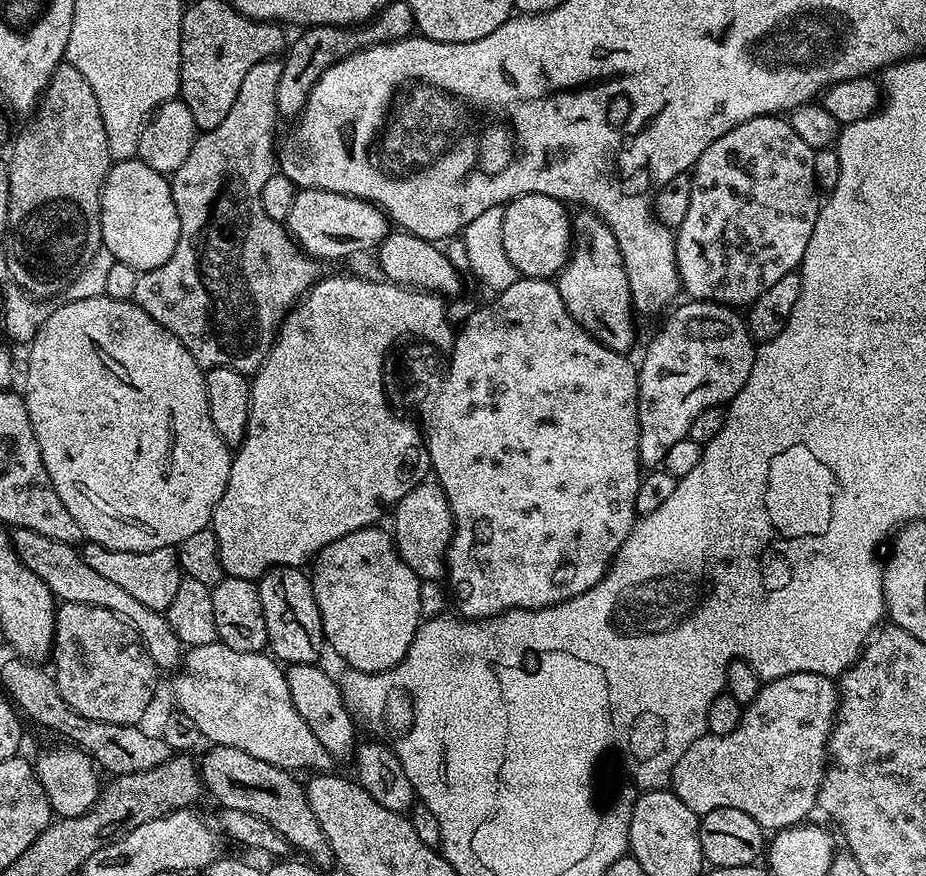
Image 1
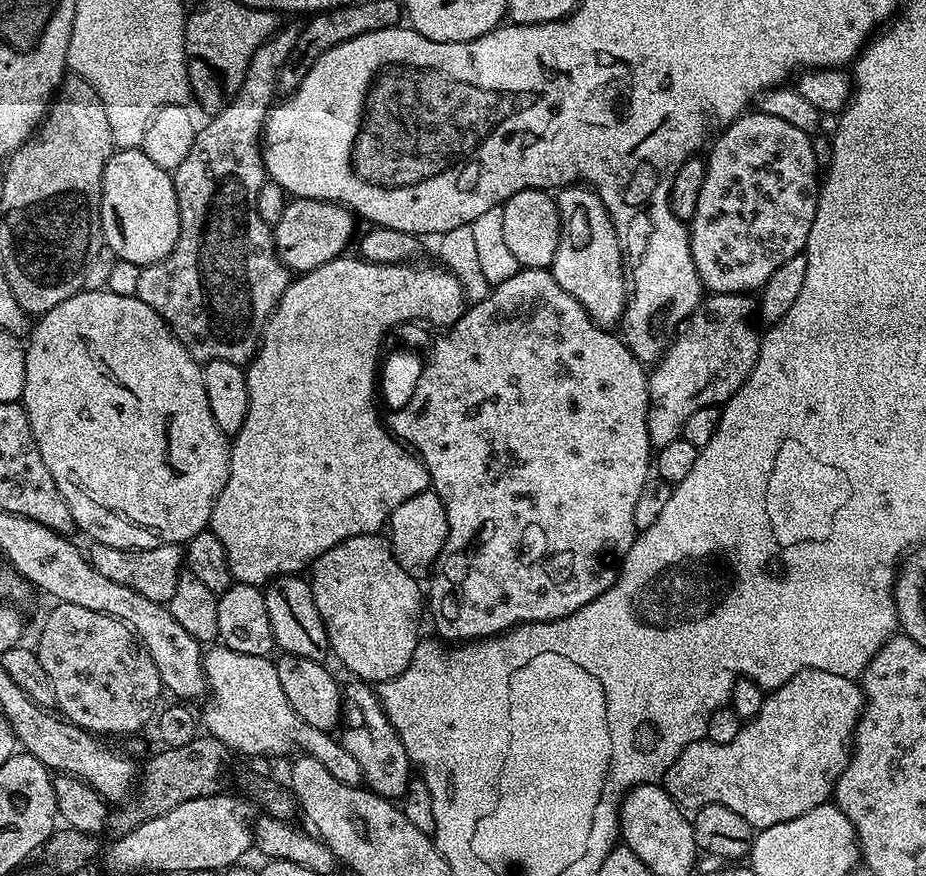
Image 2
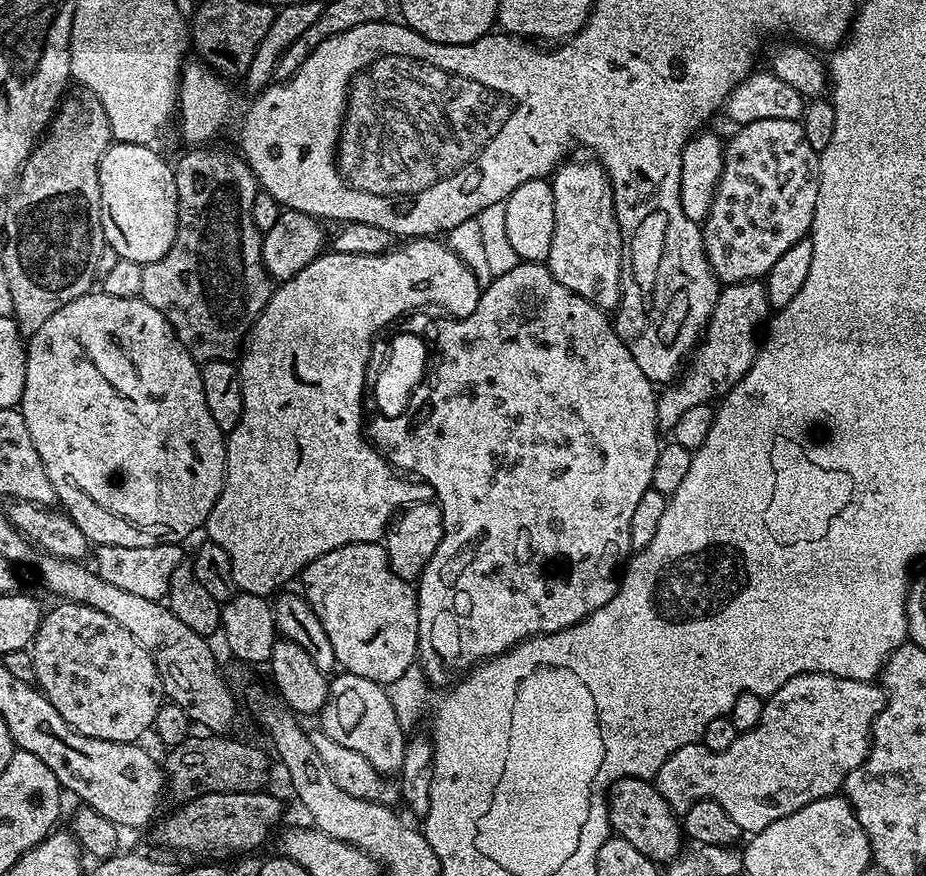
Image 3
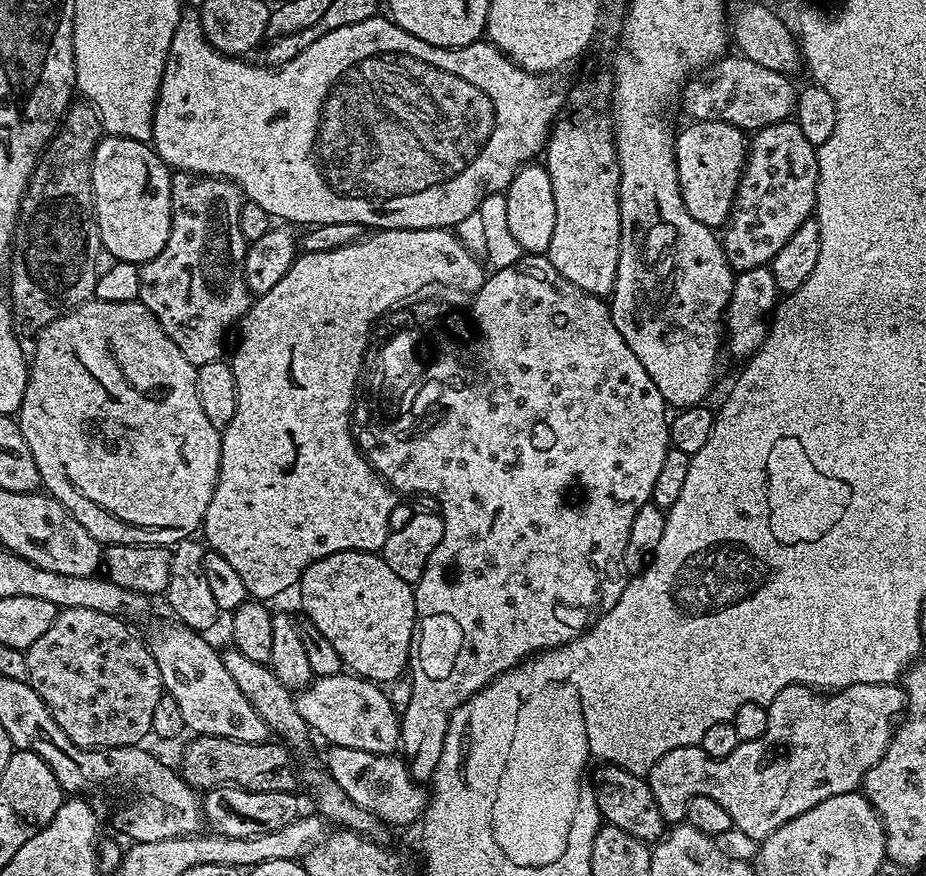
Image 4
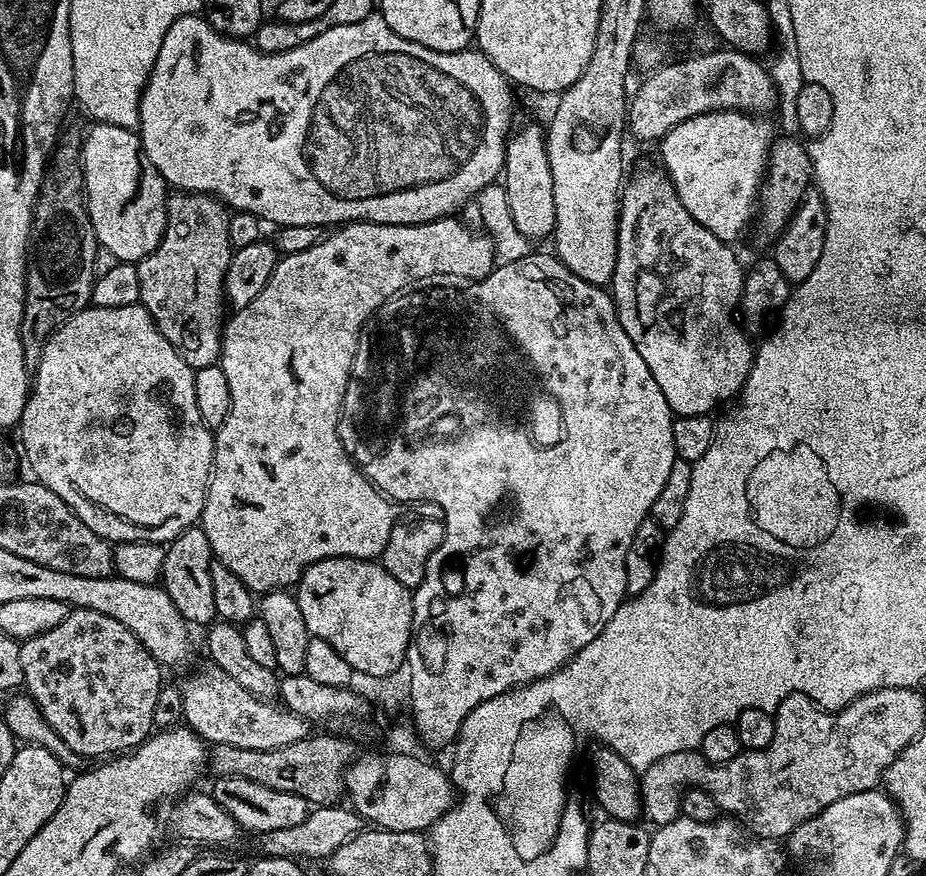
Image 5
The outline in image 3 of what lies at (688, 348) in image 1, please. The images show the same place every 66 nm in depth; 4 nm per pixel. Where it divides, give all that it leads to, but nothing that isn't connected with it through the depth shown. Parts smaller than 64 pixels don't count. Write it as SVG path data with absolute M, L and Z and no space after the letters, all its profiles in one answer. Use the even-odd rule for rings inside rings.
M763 279L743 280L737 284L725 284L721 287L720 297L718 302L714 302L714 310L710 314L708 325L704 327L704 334L700 337L699 344L694 349L694 355L687 361L679 379L659 393L656 402L656 421L659 422L661 429L670 430L674 422L678 422L678 418L682 418L686 410L690 410L690 406L715 401L721 394L730 391L747 374L758 351L756 331L759 328L761 331L765 327L769 316L770 305Z

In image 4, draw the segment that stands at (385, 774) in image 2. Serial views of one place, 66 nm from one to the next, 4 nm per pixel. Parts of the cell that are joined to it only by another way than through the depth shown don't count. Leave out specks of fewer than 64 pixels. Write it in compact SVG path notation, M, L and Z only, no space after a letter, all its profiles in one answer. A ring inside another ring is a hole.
M340 671L333 676L318 676L296 696L298 714L329 745L350 746L354 750L370 750L379 756L393 755L401 747L400 716L391 695L379 683L363 676Z

